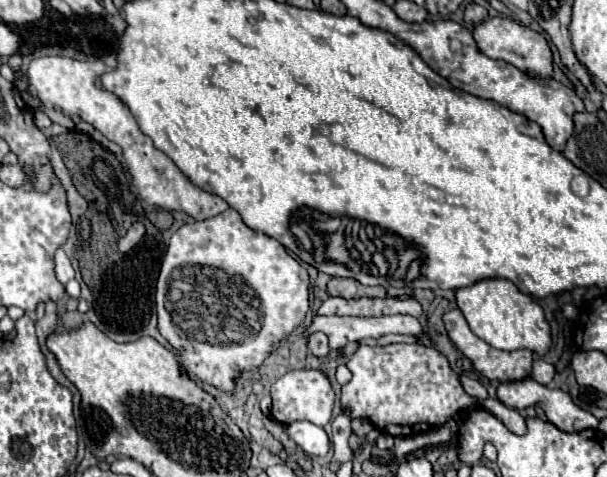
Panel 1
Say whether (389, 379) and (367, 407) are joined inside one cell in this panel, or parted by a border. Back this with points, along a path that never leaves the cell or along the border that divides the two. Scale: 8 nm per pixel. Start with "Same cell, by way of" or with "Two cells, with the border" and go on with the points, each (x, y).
Same cell, by way of (376, 391)

